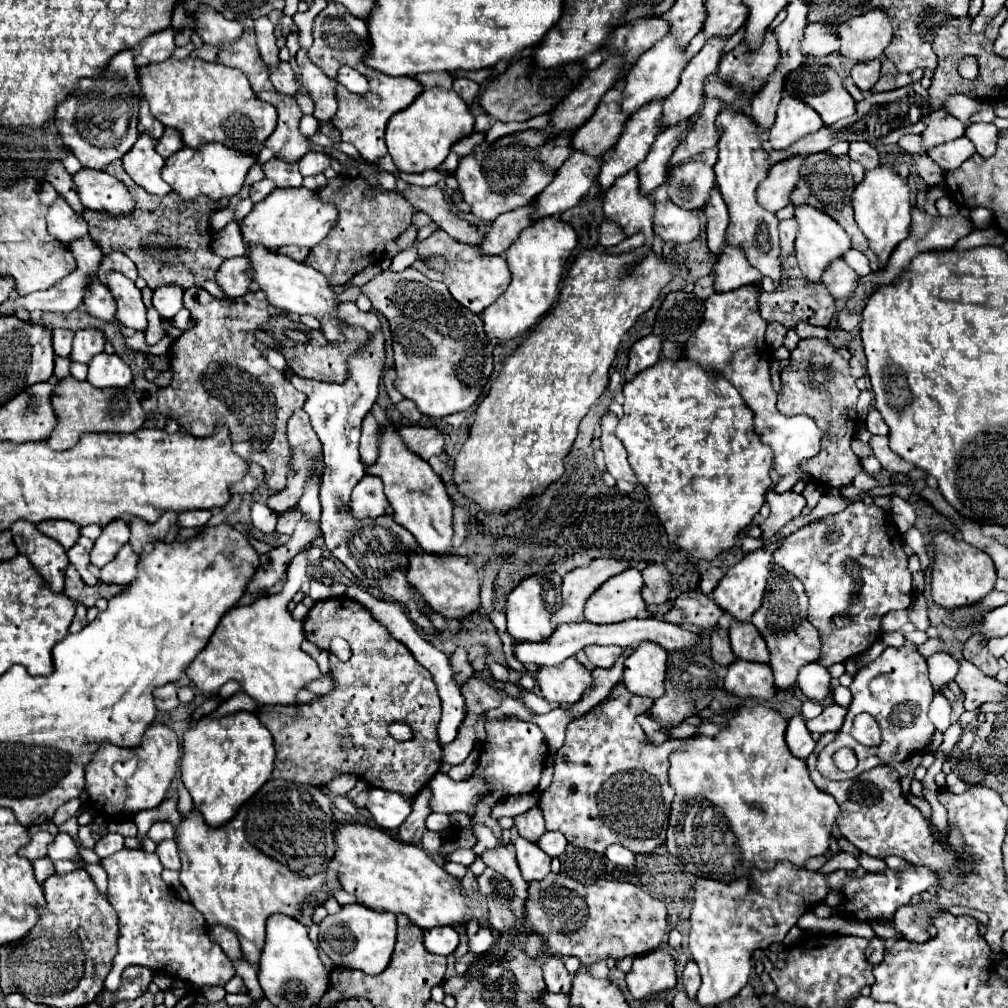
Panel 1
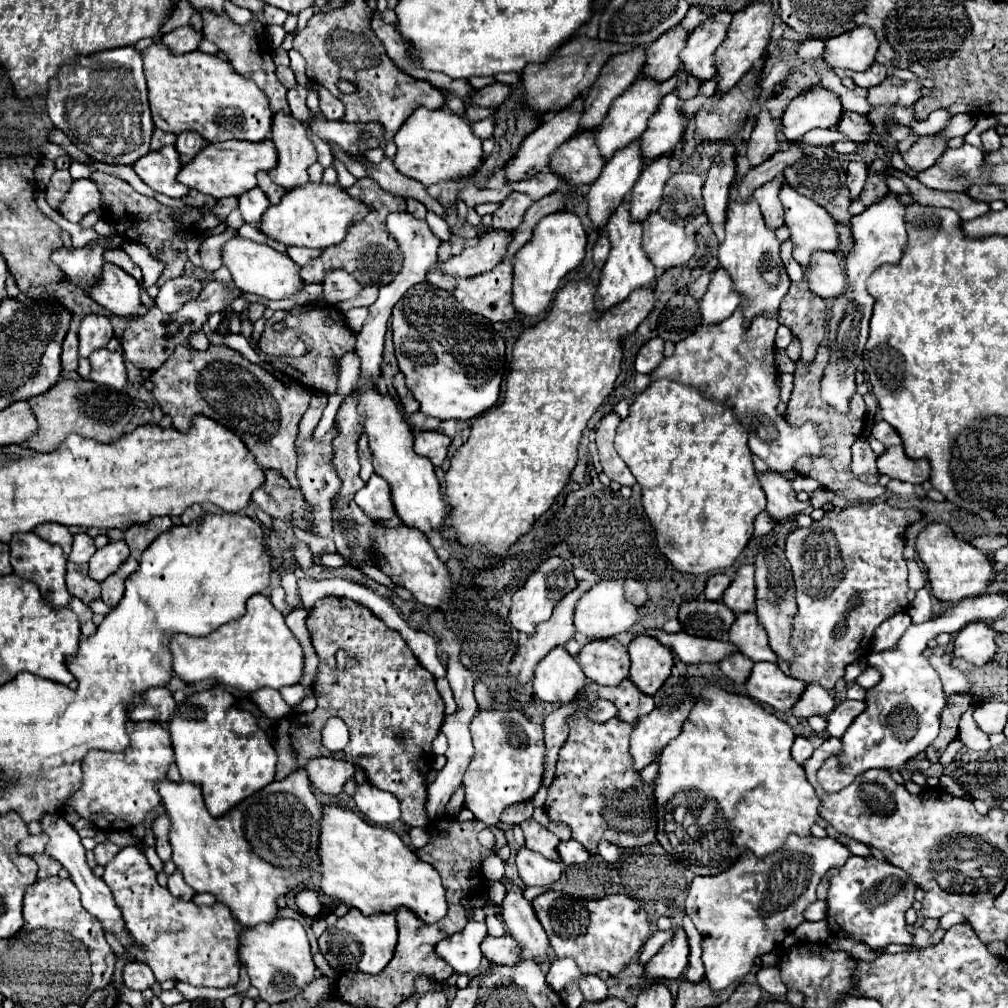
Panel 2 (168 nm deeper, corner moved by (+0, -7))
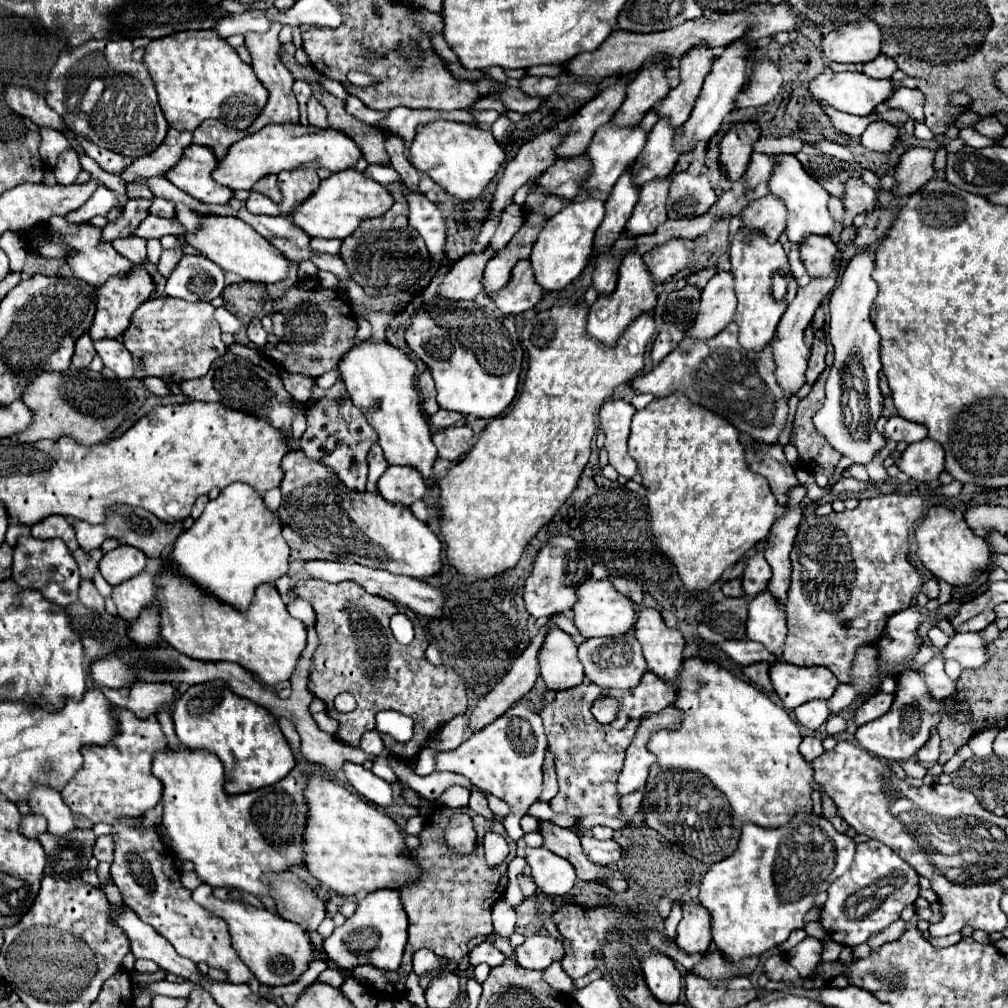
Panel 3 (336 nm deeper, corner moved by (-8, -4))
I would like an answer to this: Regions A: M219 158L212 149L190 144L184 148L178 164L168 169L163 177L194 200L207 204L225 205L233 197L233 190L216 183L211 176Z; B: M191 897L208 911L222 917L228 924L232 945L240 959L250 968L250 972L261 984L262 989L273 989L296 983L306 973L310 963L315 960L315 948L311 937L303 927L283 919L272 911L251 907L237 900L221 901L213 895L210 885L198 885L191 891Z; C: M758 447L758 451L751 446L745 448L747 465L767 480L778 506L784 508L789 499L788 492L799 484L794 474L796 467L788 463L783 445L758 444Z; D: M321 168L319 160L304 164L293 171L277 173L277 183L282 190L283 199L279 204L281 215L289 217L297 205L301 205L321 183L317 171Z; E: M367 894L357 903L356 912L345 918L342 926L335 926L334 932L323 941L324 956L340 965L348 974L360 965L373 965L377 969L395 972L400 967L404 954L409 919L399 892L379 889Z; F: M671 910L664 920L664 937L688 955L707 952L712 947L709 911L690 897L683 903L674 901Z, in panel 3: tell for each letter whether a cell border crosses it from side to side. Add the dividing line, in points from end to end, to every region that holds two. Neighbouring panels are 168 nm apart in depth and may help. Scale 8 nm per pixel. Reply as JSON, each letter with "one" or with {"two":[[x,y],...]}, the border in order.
{"A":"one","B":"one","C":"one","D":"one","E":"one","F":{"two":[[682,903],[680,905],[682,915],[676,927],[674,939]]}}

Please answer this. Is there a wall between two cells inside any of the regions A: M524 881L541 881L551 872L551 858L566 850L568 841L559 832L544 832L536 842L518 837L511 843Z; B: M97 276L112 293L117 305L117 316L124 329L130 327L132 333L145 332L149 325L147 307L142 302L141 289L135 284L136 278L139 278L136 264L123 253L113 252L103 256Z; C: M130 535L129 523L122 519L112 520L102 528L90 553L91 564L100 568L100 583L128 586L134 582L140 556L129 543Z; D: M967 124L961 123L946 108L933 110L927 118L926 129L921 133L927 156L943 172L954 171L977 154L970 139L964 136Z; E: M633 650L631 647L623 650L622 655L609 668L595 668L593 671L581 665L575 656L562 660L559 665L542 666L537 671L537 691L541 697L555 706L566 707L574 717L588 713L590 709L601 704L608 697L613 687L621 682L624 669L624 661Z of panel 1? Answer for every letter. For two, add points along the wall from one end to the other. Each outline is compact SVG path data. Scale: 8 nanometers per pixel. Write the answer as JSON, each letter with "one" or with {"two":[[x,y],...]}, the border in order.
{"A":{"two":[[534,844],[540,847],[550,858]]},"B":{"two":[[134,282],[120,272],[112,271],[106,277],[106,284]]},"C":{"two":[[128,542],[114,555],[100,568]]},"D":{"two":[[963,136],[936,144],[926,150]]},"E":{"two":[[591,671],[590,686],[580,700],[567,707]]}}

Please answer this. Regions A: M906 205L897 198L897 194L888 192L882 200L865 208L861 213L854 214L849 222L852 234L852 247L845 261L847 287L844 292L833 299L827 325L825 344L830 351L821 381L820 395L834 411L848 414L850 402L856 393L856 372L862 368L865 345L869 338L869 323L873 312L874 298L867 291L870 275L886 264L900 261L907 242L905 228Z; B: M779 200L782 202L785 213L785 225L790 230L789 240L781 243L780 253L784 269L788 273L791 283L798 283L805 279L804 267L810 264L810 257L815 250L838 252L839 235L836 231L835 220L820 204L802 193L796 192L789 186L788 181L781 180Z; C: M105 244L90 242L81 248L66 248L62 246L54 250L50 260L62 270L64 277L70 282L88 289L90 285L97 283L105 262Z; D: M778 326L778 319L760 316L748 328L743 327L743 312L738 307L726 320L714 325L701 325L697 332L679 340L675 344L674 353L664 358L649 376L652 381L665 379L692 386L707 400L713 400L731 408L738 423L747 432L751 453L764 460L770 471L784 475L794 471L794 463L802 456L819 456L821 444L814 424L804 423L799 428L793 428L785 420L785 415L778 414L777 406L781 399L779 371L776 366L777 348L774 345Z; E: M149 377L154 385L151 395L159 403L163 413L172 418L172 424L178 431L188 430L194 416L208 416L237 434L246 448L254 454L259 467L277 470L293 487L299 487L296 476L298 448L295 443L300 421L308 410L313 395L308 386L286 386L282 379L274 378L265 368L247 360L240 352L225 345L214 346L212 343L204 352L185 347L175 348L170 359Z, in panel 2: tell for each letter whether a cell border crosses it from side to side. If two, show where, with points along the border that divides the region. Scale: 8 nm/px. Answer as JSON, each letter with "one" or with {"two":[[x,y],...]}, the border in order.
{"A":"one","B":{"two":[[789,238],[792,245],[792,256],[803,267]]},"C":"one","D":"one","E":"one"}

